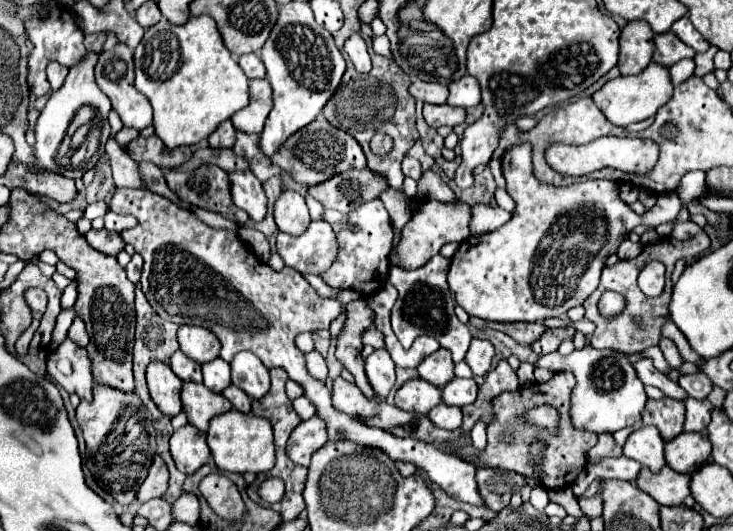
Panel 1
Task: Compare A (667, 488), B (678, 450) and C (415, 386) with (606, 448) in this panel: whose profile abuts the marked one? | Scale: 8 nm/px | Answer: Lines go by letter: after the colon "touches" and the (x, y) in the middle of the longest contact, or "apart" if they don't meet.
A: apart
B: apart
C: apart

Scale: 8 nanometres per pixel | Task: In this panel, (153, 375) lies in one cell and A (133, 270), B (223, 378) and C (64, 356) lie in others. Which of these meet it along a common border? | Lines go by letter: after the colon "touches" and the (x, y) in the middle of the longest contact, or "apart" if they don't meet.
A: apart
B: apart
C: apart

